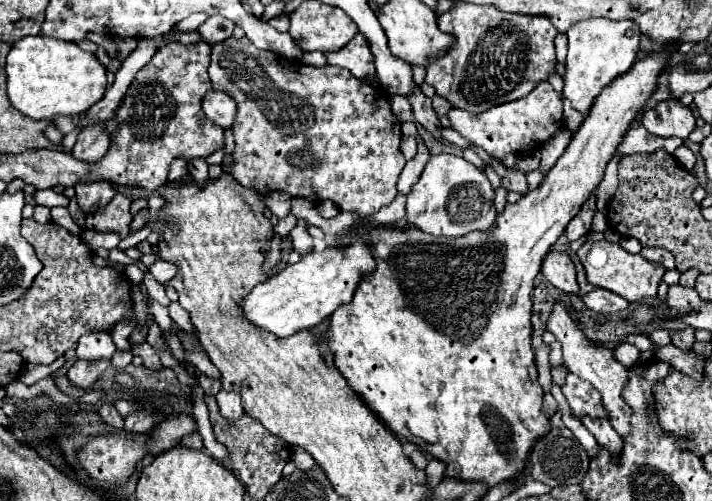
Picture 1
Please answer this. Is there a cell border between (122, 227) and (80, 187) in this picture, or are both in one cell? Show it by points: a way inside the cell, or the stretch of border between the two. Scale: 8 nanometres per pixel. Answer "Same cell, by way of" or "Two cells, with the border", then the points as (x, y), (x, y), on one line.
Two cells, with the border (84, 213), (102, 208), (103, 206), (105, 206), (105, 204), (108, 204), (113, 199), (113, 196), (116, 193)

